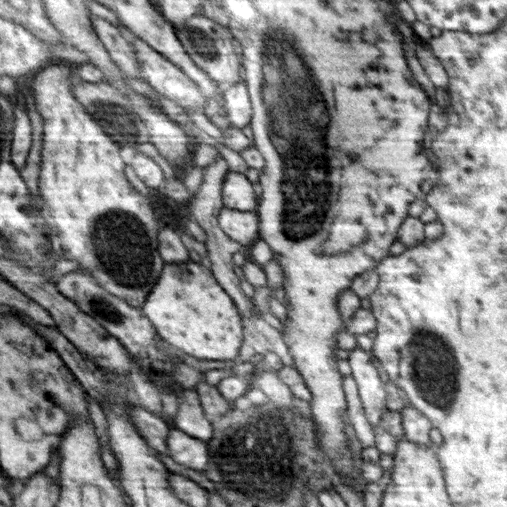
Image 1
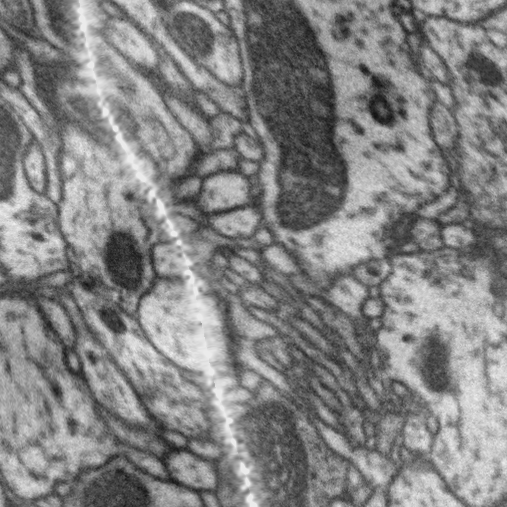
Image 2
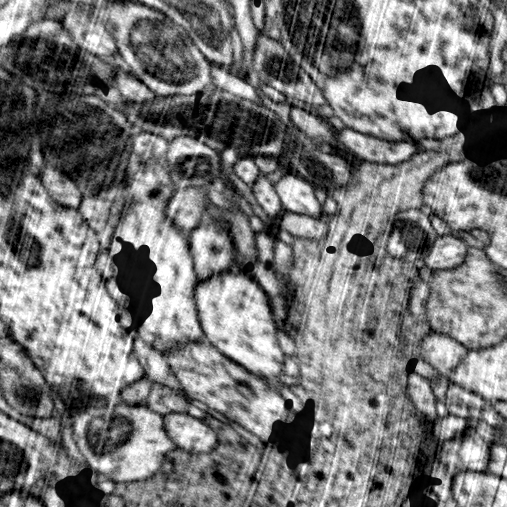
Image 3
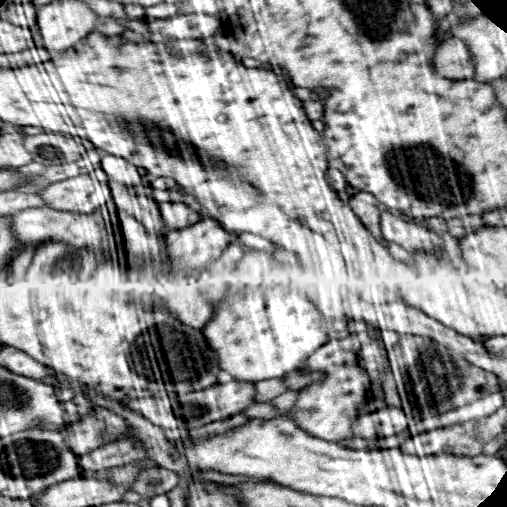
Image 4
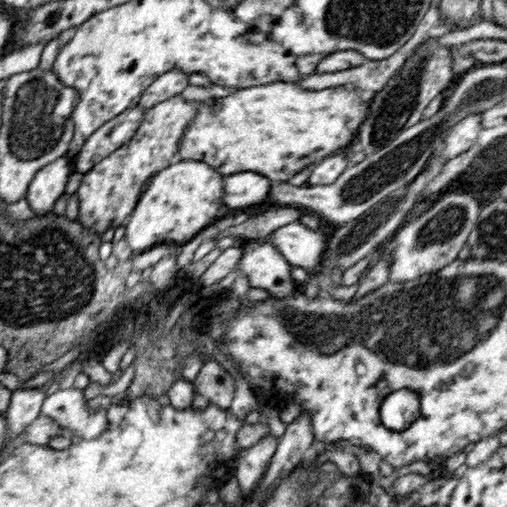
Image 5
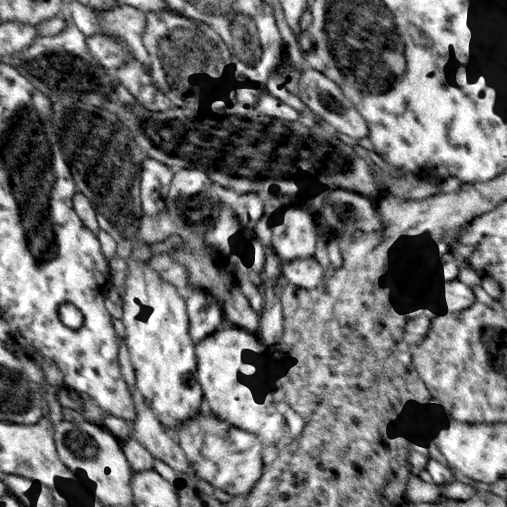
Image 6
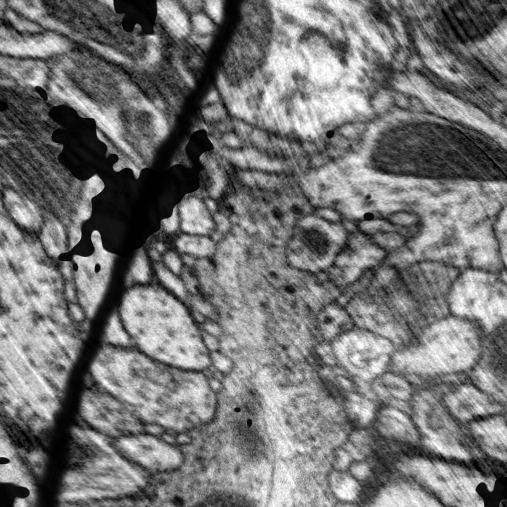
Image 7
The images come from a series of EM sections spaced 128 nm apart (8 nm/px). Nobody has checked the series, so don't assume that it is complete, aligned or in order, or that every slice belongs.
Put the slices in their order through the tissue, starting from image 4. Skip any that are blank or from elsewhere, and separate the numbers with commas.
4, 1, 2, 5, 7, 3, 6

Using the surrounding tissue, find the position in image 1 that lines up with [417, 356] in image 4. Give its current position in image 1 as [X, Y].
[265, 439]

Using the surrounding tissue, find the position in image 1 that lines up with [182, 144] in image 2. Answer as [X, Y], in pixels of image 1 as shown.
[189, 153]

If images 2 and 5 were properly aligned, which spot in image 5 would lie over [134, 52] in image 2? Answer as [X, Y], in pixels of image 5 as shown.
[436, 159]

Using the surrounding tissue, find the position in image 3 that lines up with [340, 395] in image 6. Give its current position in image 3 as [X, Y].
[360, 366]

